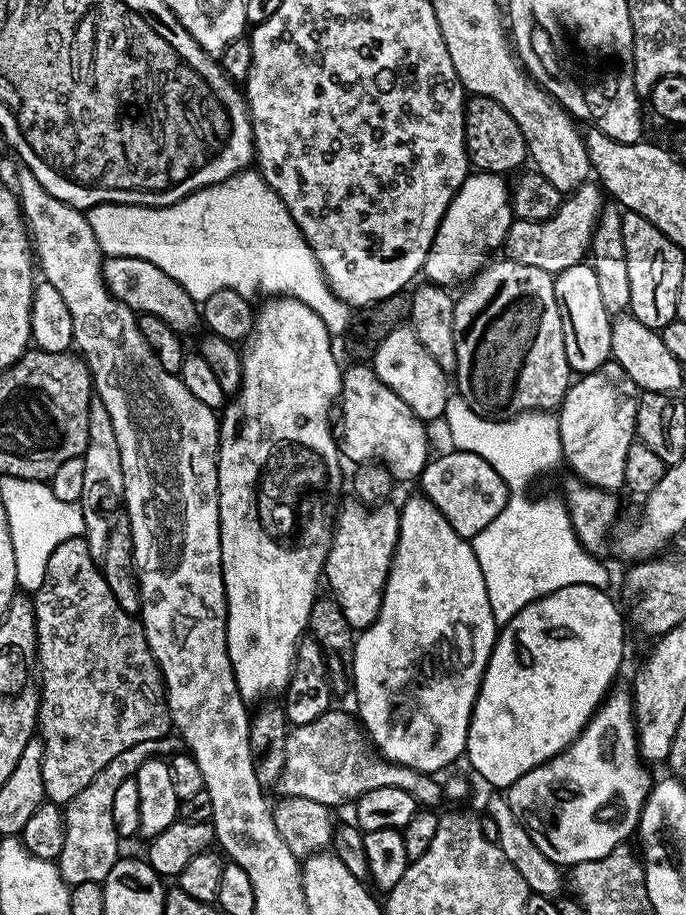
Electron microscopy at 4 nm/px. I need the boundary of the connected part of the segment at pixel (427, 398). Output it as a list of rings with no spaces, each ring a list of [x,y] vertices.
[[[401,326],[386,334],[382,343],[375,345],[373,352],[376,353],[370,359],[372,371],[383,384],[394,390],[394,394],[398,394],[398,398],[402,398],[402,402],[406,402],[406,406],[410,406],[410,410],[414,410],[418,419],[431,422],[443,417],[450,395],[449,377],[440,371],[434,358],[426,354],[426,346],[418,342],[418,334],[414,334],[411,326]]]

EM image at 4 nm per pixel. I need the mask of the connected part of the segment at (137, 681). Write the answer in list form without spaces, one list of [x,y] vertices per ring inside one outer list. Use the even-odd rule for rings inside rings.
[[[83,536],[62,542],[62,546],[50,554],[46,578],[34,593],[34,603],[40,686],[38,739],[44,743],[42,786],[51,803],[65,806],[118,754],[140,742],[169,735],[168,700],[164,697],[164,679],[146,642],[143,624],[133,613],[118,606]]]

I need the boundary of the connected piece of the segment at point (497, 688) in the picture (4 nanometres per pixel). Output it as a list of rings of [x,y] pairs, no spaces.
[[[585,584],[562,586],[558,590],[546,594],[541,600],[527,604],[518,614],[514,614],[512,621],[499,629],[496,644],[488,659],[488,665],[484,667],[484,678],[480,682],[480,692],[474,698],[472,715],[466,724],[468,764],[486,783],[496,787],[493,789],[507,790],[511,788],[514,782],[518,782],[518,778],[522,778],[522,774],[542,766],[550,758],[566,751],[579,738],[580,733],[588,725],[588,721],[596,713],[597,708],[604,703],[605,696],[613,687],[612,679],[615,678],[616,671],[619,670],[620,663],[624,660],[624,624],[626,626],[625,617],[623,615],[620,617],[619,606],[607,596],[608,594],[605,589],[586,586]]]

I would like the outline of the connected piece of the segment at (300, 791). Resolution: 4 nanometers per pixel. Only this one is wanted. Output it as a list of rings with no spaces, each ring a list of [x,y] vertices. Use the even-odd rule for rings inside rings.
[[[330,710],[306,726],[295,726],[289,731],[286,742],[286,766],[274,788],[280,796],[310,798],[329,806],[354,802],[366,790],[378,786],[398,786],[415,798],[417,805],[436,806],[442,800],[442,784],[435,775],[394,764],[384,759],[366,739],[362,725],[355,715]]]

